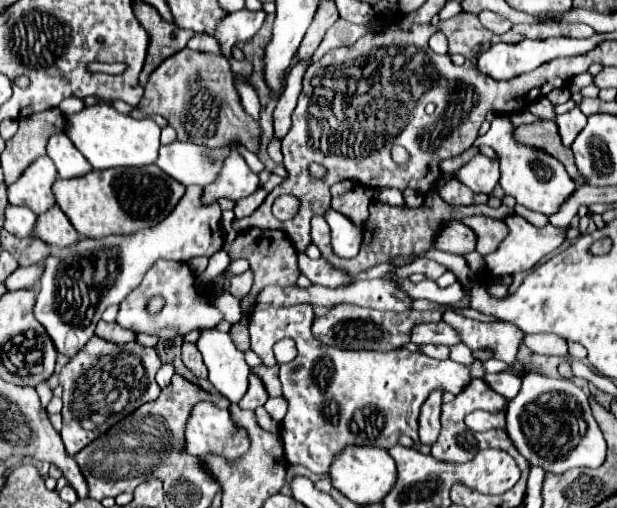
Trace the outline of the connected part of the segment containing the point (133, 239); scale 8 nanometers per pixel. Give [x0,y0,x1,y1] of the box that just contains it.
[34,186,222,356]

